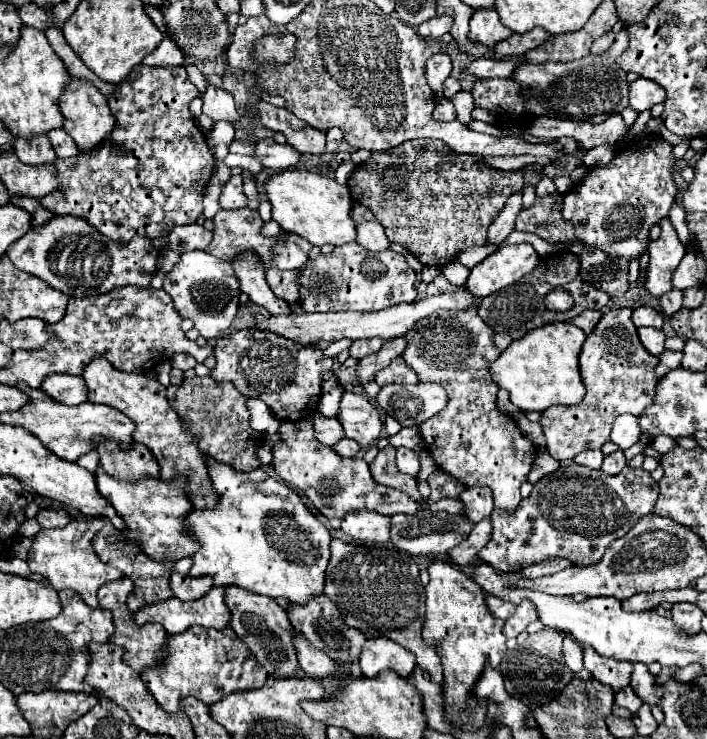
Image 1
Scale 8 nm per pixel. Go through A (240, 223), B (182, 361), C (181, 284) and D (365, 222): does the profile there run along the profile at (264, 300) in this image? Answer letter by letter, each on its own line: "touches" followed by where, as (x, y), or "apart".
A: touches (253, 252)
B: apart
C: touches (234, 275)
D: apart

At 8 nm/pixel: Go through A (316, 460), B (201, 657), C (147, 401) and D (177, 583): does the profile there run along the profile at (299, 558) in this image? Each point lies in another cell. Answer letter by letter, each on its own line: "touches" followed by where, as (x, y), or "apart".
A: touches (291, 486)
B: apart
C: touches (211, 488)
D: touches (198, 576)

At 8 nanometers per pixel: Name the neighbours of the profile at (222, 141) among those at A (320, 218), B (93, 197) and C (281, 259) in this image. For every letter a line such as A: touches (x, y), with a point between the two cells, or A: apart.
A: apart
B: touches (209, 148)
C: apart

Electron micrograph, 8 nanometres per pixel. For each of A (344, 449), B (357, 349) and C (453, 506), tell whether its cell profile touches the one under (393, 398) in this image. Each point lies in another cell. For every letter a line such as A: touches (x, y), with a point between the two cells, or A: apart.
A: apart
B: apart
C: apart

